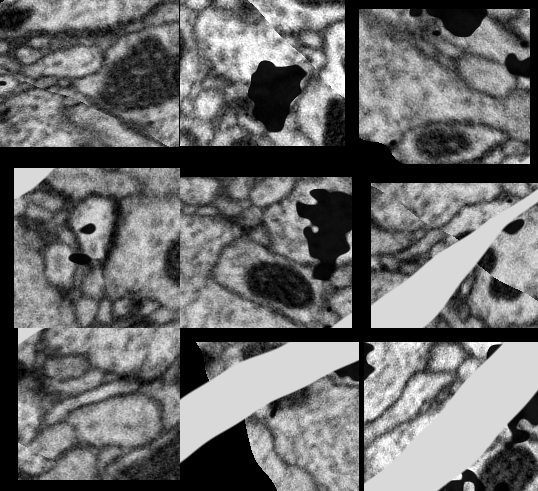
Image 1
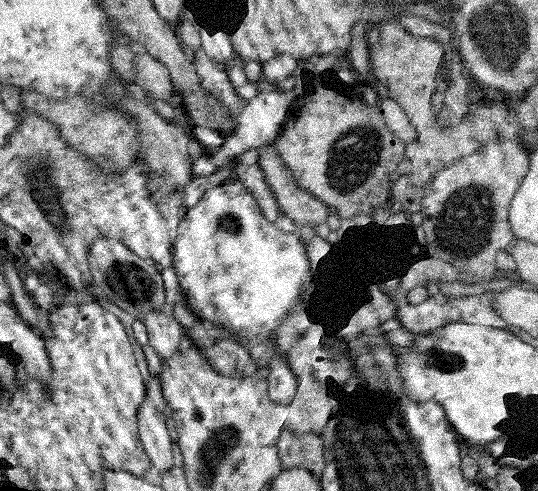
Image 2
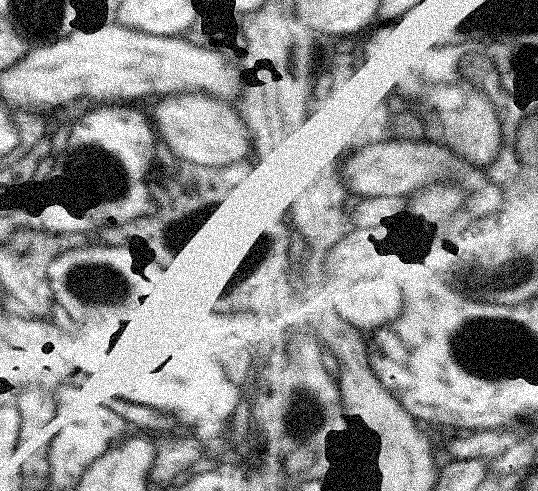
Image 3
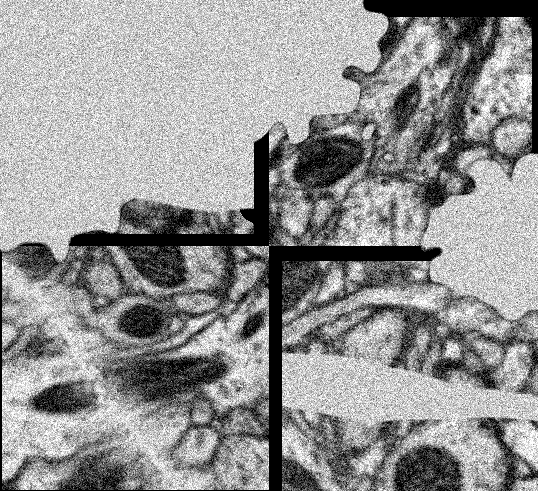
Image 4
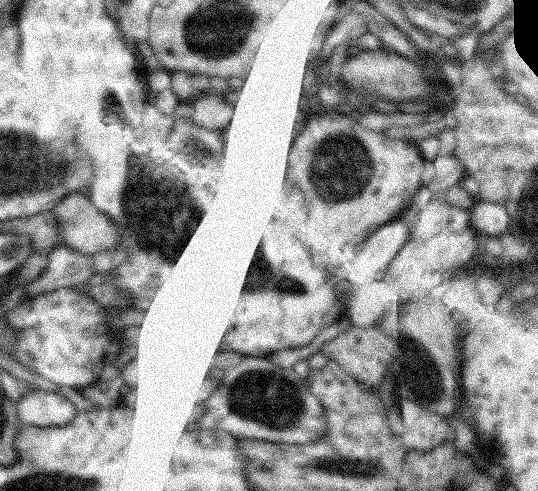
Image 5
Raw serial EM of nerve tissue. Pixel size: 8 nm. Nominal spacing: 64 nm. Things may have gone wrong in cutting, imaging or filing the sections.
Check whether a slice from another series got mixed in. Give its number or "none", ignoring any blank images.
3

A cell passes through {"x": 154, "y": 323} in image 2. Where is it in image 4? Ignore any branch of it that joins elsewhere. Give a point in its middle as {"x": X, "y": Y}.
{"x": 295, "y": 211}

